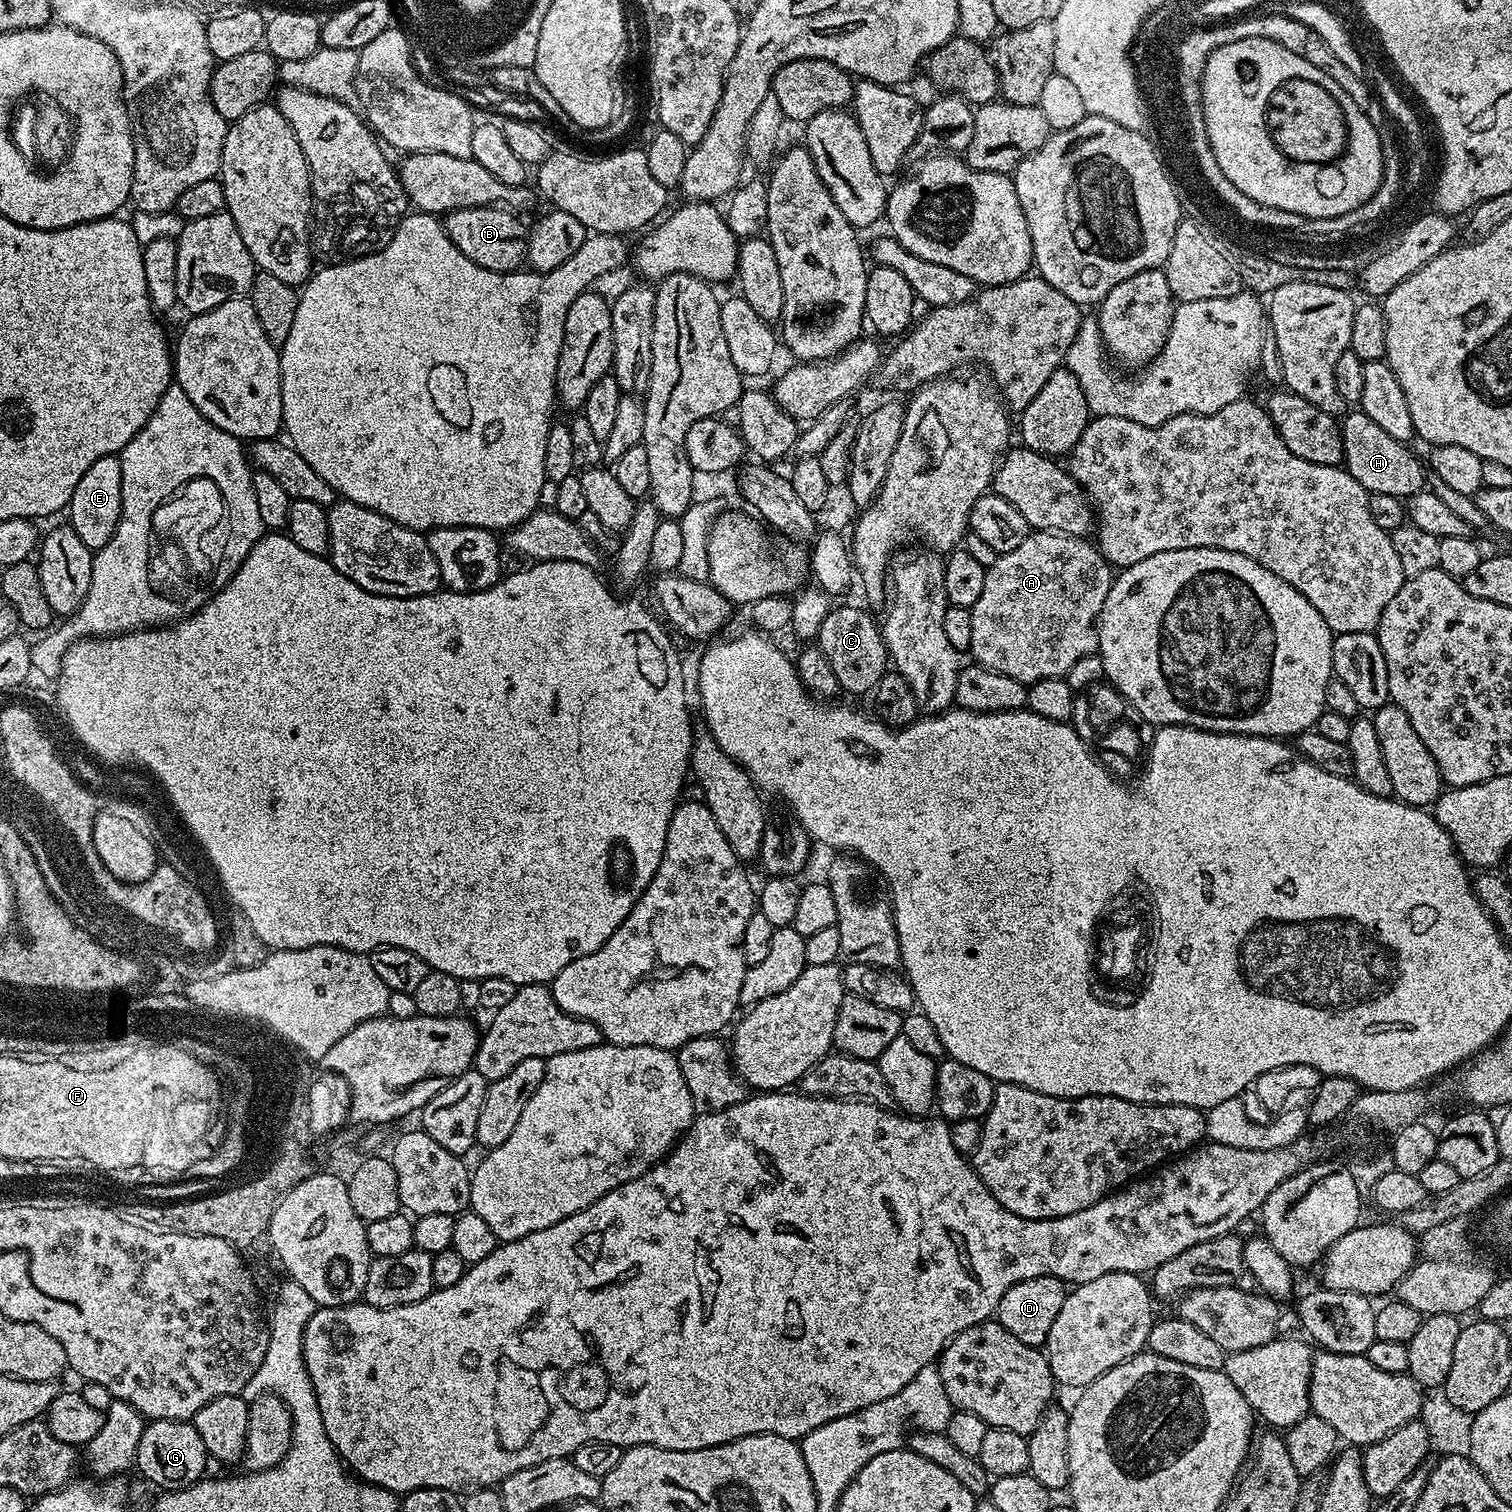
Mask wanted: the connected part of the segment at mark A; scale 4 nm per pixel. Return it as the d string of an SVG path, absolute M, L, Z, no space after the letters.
M1039 530L1029 531L1027 538L1022 542L1022 546L1014 546L1014 550L1001 552L996 557L994 566L990 566L986 574L986 582L982 586L982 595L978 597L978 602L974 602L972 607L972 621L974 622L972 637L970 638L970 656L975 663L984 668L994 670L998 674L1006 674L1018 682L1030 685L1039 680L1054 678L1055 676L1067 677L1070 666L1078 662L1078 658L1086 658L1093 655L1100 646L1100 633L1098 631L1098 621L1100 611L1106 602L1106 594L1110 594L1110 586L1114 579L1113 565L1105 560L1099 547L1095 543L1079 536L1069 536L1059 532L1042 532Z

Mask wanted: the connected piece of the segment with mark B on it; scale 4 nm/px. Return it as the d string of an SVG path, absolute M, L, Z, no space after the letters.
M478 206L477 208L460 208L443 217L444 232L470 258L486 270L495 272L515 272L525 263L528 254L529 229L519 220L515 211L504 206Z

